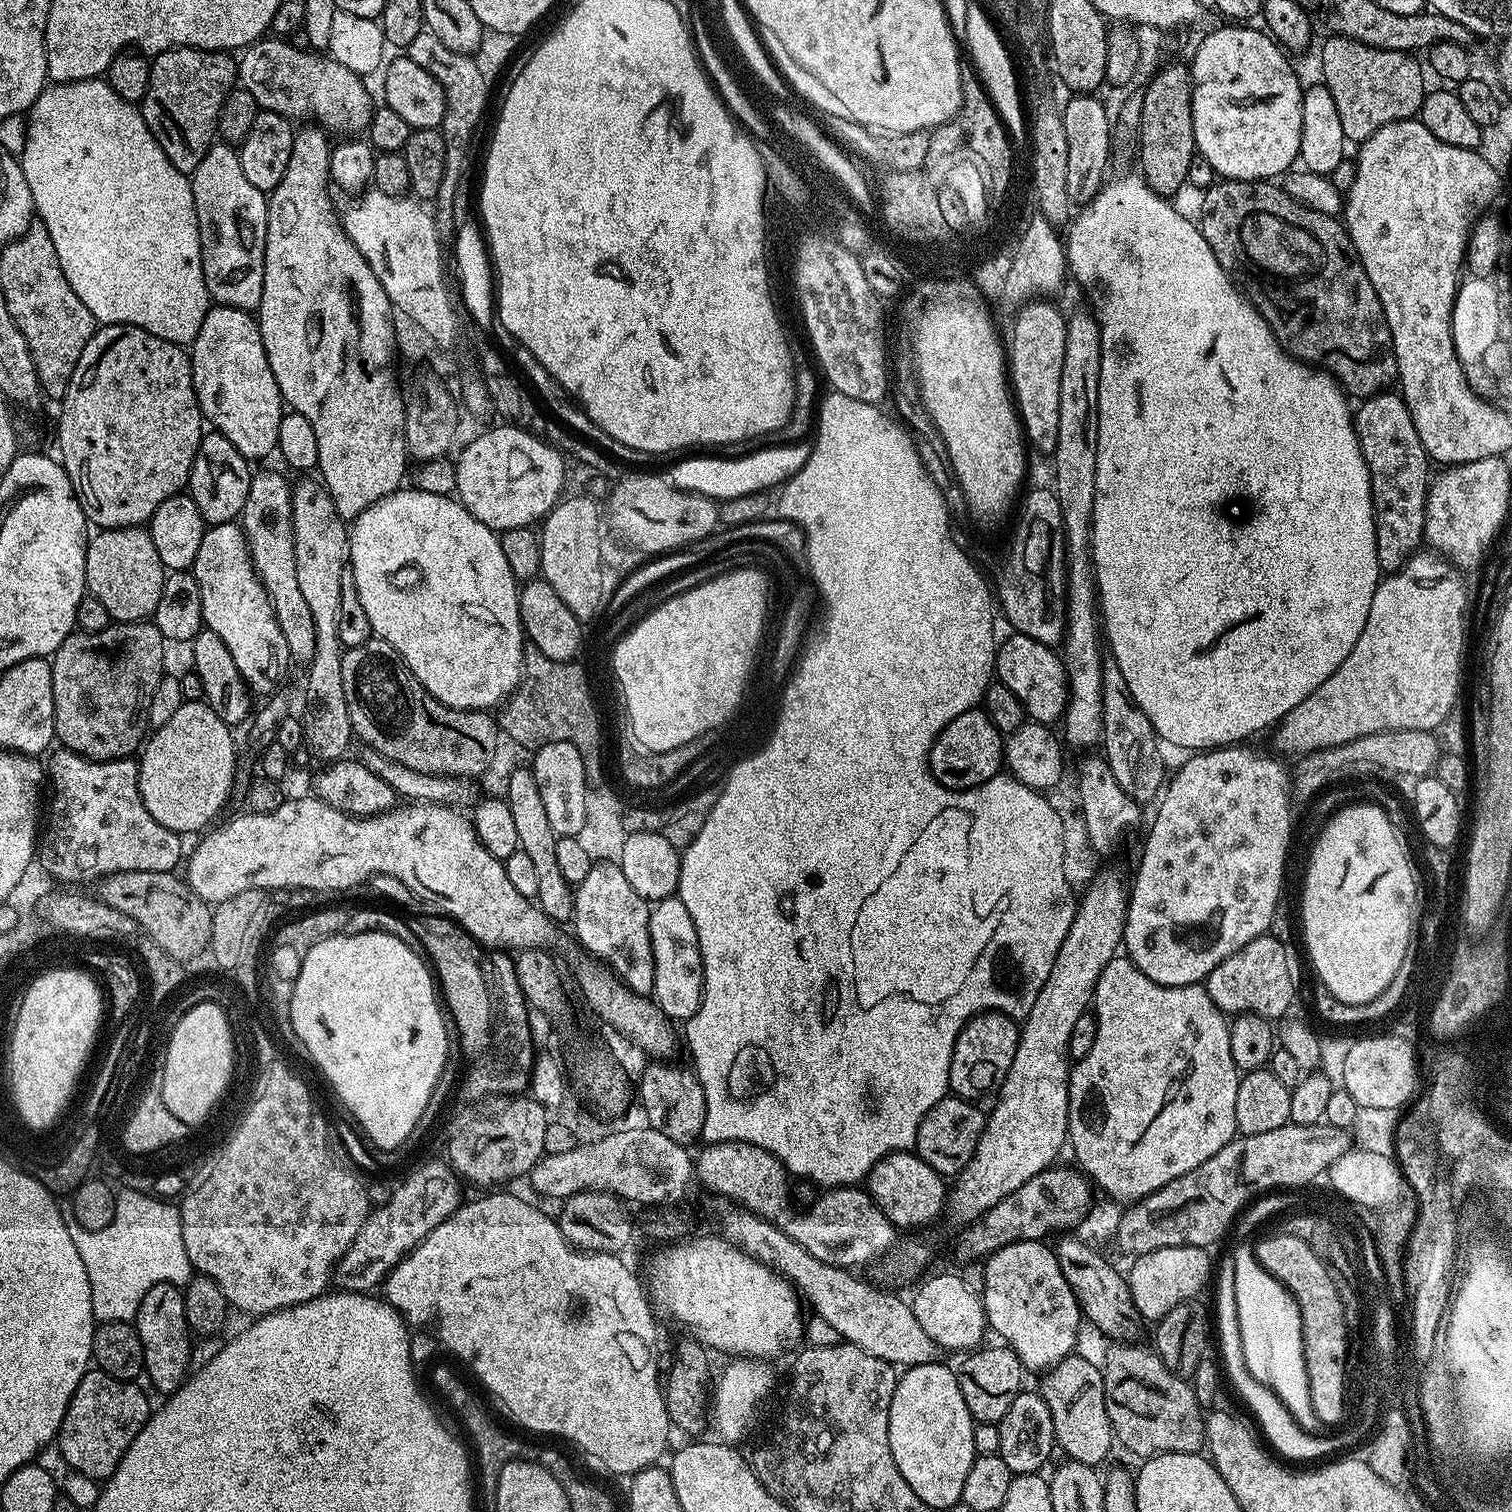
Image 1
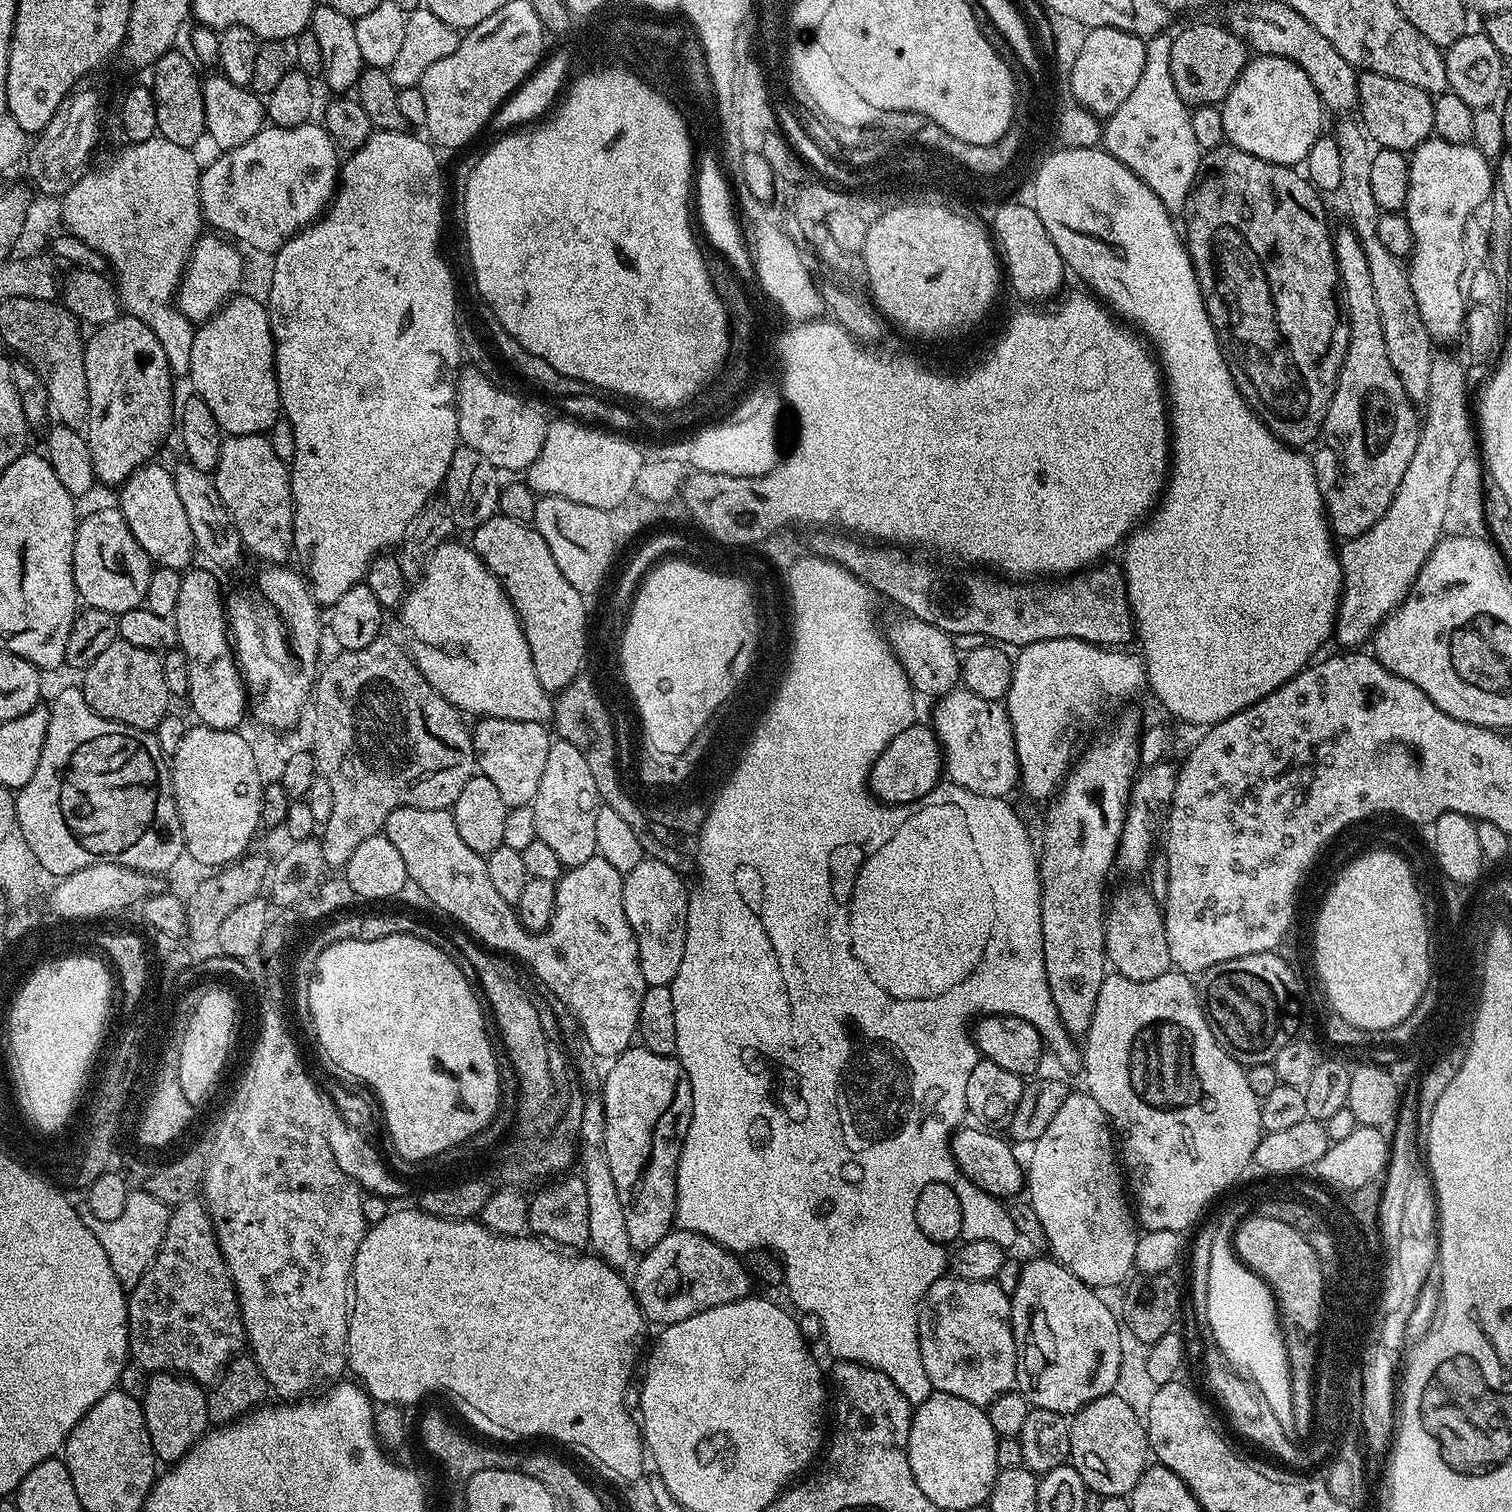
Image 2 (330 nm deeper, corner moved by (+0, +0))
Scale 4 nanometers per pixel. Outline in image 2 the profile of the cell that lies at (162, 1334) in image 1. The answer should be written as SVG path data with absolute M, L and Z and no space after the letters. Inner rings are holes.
M157 1372L149 1375L148 1389L146 1390L142 1403L144 1406L146 1426L150 1434L150 1442L152 1443L152 1449L154 1450L157 1461L180 1461L200 1441L200 1437L209 1431L208 1398L205 1389L178 1374Z

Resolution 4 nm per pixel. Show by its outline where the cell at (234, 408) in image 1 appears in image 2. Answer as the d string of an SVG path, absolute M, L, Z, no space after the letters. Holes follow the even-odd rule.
M238 294L232 298L211 320L196 328L194 346L190 350L188 376L195 395L201 396L210 406L214 418L218 418L221 433L230 436L267 433L281 419L280 391L276 381L276 341L272 339L272 327L268 309L252 296Z

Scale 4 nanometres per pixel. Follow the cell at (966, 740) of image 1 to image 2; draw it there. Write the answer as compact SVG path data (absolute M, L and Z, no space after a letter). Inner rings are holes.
M913 722L902 734L898 734L878 754L872 769L868 772L868 788L871 795L884 806L899 806L913 804L924 796L930 796L933 788L942 780L942 750L935 733L929 728L923 728L920 722Z

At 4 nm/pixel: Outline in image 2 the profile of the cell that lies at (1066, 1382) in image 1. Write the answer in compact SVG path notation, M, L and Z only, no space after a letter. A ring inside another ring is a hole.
M1118 1395L1103 1396L1071 1417L1070 1463L1078 1470L1085 1488L1102 1497L1127 1497L1136 1489L1150 1464L1146 1424Z

